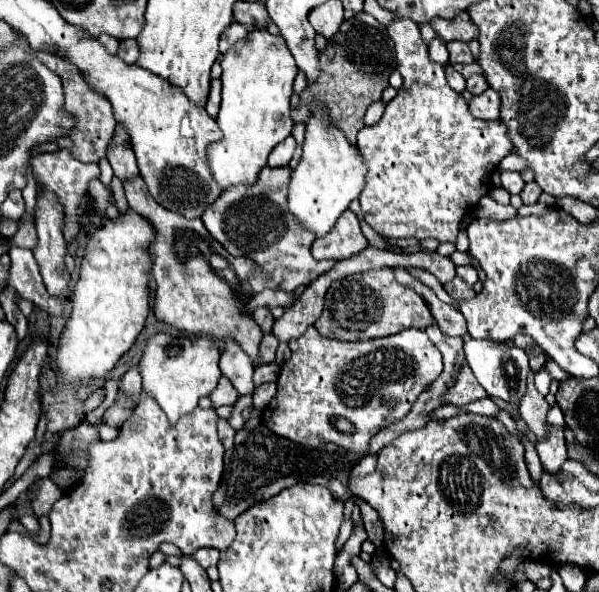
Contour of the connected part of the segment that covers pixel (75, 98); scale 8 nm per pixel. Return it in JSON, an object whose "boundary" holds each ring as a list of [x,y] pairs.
{"boundary":[[[30,49],[30,57],[36,57],[38,61],[42,61],[50,71],[54,71],[62,79],[64,97],[66,97],[64,107],[76,119],[76,127],[74,127],[74,131],[70,131],[70,139],[74,141],[74,147],[70,151],[74,153],[74,157],[78,157],[82,163],[100,161],[106,155],[106,147],[108,147],[108,143],[114,135],[114,127],[116,127],[112,107],[108,105],[108,101],[102,95],[92,93],[92,89],[86,85],[86,81],[82,77],[82,73],[78,73],[78,69],[74,65],[70,65],[68,61],[62,61],[60,57],[50,55],[50,53],[36,53],[32,49]]]}

